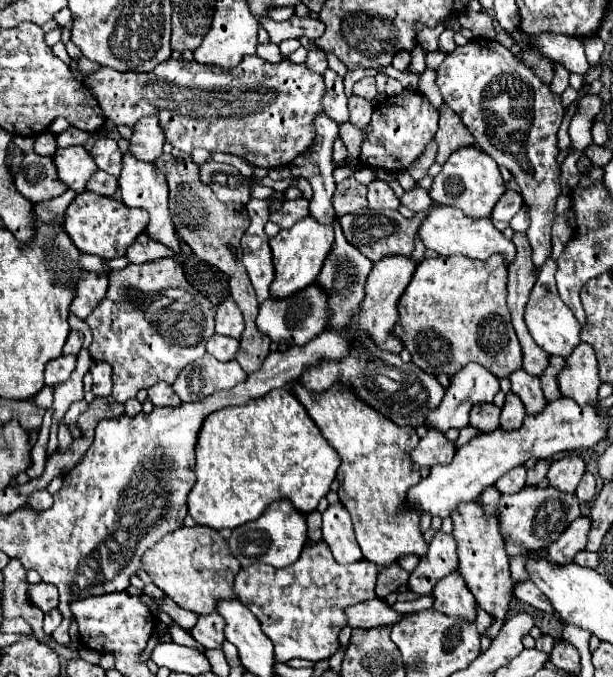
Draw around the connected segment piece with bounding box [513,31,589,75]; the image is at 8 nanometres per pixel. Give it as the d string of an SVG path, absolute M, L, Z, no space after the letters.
M515 31L513 39L521 45L537 45L537 49L557 61L563 63L571 73L579 73L585 75L589 69L585 51L583 51L583 43L575 37L567 37L567 35L551 35L551 33L541 33L541 35L533 35L533 39L529 37L529 33L525 31Z

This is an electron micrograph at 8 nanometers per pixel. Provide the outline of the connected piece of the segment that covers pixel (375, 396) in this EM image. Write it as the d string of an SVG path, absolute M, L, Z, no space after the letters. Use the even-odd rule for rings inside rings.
M357 337L351 349L351 355L347 359L339 363L337 361L321 363L317 369L307 369L307 373L303 373L299 381L307 385L307 389L313 389L313 391L325 391L335 381L351 383L353 387L357 387L357 395L363 401L379 409L379 413L389 417L399 427L425 425L427 415L439 407L445 395L443 385L433 375L415 367L415 363L403 363L399 355L391 355L391 353L377 349L373 341L369 341L369 337ZM383 377L393 377L397 381L389 381L391 385L381 385Z

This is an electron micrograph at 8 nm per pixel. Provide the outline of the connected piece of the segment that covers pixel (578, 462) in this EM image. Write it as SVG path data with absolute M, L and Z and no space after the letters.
M563 457L553 461L547 479L551 487L557 487L559 491L565 493L575 493L583 473L585 473L585 461L581 457Z

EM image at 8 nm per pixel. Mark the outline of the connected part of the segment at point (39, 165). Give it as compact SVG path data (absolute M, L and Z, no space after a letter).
M13 137L13 143L27 153L25 161L19 167L19 173L15 175L15 189L29 199L31 203L41 203L55 199L67 191L67 187L61 183L53 157L41 157L31 149L31 139Z

